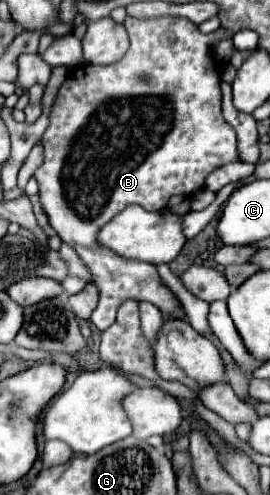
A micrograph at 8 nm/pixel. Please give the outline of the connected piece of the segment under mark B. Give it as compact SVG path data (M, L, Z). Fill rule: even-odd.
M126 17L124 21L124 27L130 35L130 47L128 47L128 53L116 61L116 63L110 63L110 65L80 65L78 69L74 69L68 79L62 83L60 91L58 91L58 97L54 99L52 107L50 107L50 123L48 123L48 129L44 131L42 135L42 145L44 145L44 165L34 173L34 177L38 179L40 183L40 201L42 201L42 207L50 219L50 225L56 229L56 233L62 237L64 243L68 243L76 253L78 257L84 261L84 265L88 267L88 273L92 275L92 283L98 287L100 291L100 303L98 307L94 309L90 321L100 329L108 329L108 325L114 323L114 317L116 317L116 311L118 307L128 301L128 299L138 299L138 301L152 301L160 311L162 315L172 315L174 319L182 319L186 321L186 311L182 307L182 303L178 301L178 297L162 283L158 271L154 265L150 263L142 263L138 259L124 259L120 255L116 255L114 251L108 251L104 247L100 247L100 243L96 241L96 235L98 231L106 225L106 221L110 221L116 213L120 213L122 209L126 209L128 205L136 203L144 209L164 209L168 199L172 195L192 195L194 191L202 189L204 187L204 181L206 177L216 171L218 167L226 165L226 163L234 163L234 161L240 161L238 157L238 141L236 141L236 131L232 129L232 125L228 125L222 117L222 91L220 91L220 73L218 73L218 67L216 67L216 59L214 59L214 51L212 47L220 41L220 39L228 39L232 37L232 33L228 33L226 29L218 29L210 35L204 35L200 33L200 29L188 21L188 19L182 19L182 17L158 17L158 19L134 19L134 17ZM140 73L148 73L148 77L152 77L152 81L148 83L142 83L140 81Z

